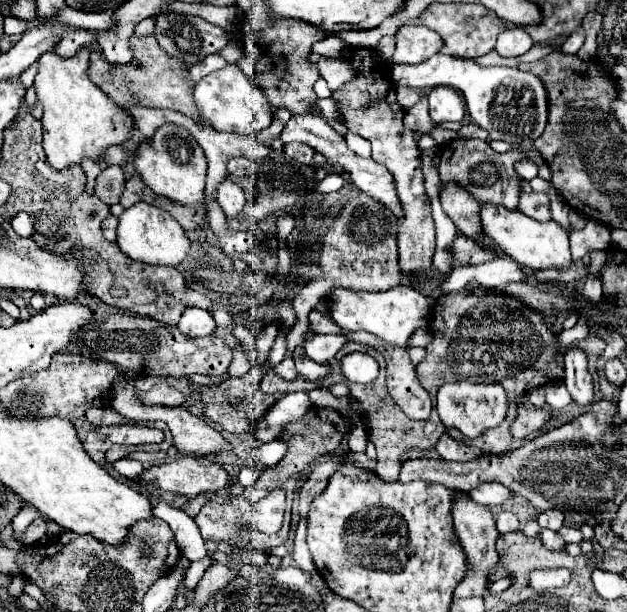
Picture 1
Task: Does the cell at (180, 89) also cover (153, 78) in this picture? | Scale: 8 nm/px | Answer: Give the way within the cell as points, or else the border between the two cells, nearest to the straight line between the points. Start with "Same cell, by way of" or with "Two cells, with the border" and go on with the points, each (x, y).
Same cell, by way of (176, 92)

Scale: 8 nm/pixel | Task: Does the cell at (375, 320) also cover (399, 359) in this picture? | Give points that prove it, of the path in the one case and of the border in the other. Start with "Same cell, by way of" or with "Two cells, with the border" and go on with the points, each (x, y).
Two cells, with the border (348, 336), (357, 331), (366, 331), (380, 337), (391, 345), (408, 350)

